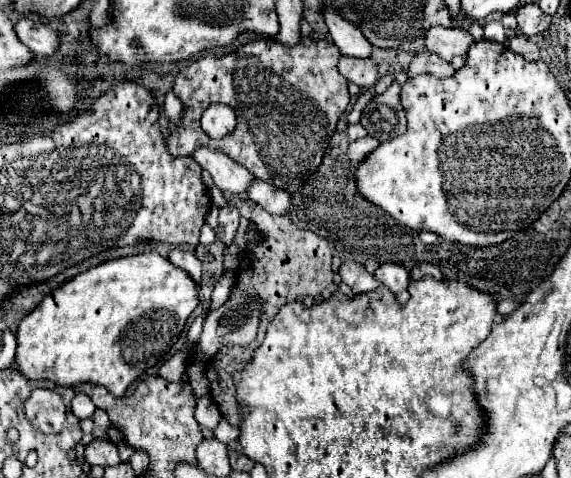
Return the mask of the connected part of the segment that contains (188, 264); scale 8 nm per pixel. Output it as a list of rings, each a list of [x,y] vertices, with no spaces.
[[[174,249],[174,251],[170,251],[168,261],[172,261],[176,267],[184,269],[184,271],[186,271],[186,273],[196,281],[196,283],[200,283],[200,271],[202,271],[202,265],[200,265],[200,261],[196,259],[194,253]]]

